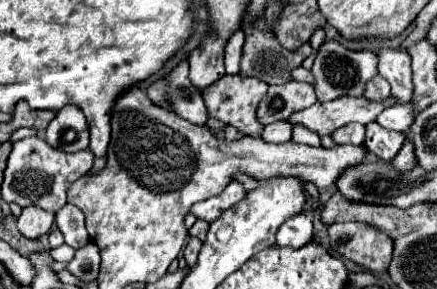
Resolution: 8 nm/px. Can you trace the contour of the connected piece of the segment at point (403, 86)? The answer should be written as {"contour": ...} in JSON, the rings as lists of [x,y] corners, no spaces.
{"contour":[[[381,50],[379,54],[379,74],[387,78],[391,84],[391,94],[397,98],[397,104],[409,102],[413,94],[413,82],[411,82],[411,56],[395,50]]]}

